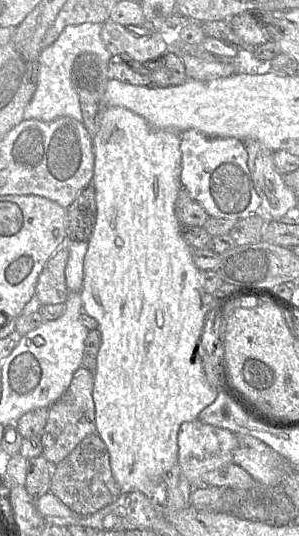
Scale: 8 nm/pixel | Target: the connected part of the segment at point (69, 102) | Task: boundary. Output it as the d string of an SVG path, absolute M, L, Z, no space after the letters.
M100 23L68 25L55 42L41 51L36 90L24 110L23 119L49 122L63 116L71 117L83 122L90 137L94 138L106 109L104 96L112 59L101 37L102 26Z

